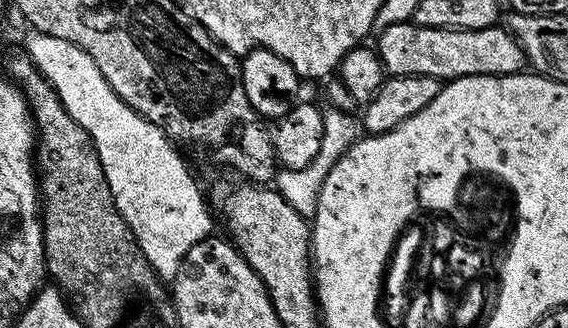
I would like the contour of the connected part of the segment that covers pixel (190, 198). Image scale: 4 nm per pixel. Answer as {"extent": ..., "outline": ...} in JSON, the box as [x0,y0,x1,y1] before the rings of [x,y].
{"extent":[25,29,212,280],"outline":[[[31,29],[26,35],[25,50],[29,53],[29,57],[42,75],[50,81],[52,89],[57,93],[57,97],[61,97],[73,121],[77,121],[77,125],[81,125],[81,129],[85,129],[89,137],[93,137],[93,145],[101,157],[101,165],[105,169],[105,181],[109,181],[113,201],[125,217],[129,229],[133,229],[137,245],[142,249],[144,257],[151,262],[152,269],[160,279],[174,280],[179,271],[179,264],[183,262],[189,249],[193,249],[197,241],[212,234],[211,215],[207,212],[207,203],[203,200],[203,195],[199,192],[186,161],[179,156],[180,148],[167,138],[161,128],[141,117],[132,107],[125,105],[121,97],[117,97],[109,81],[101,77],[101,69],[97,69],[89,53],[85,53],[69,41],[61,41],[61,37],[49,37],[49,33]]]}

